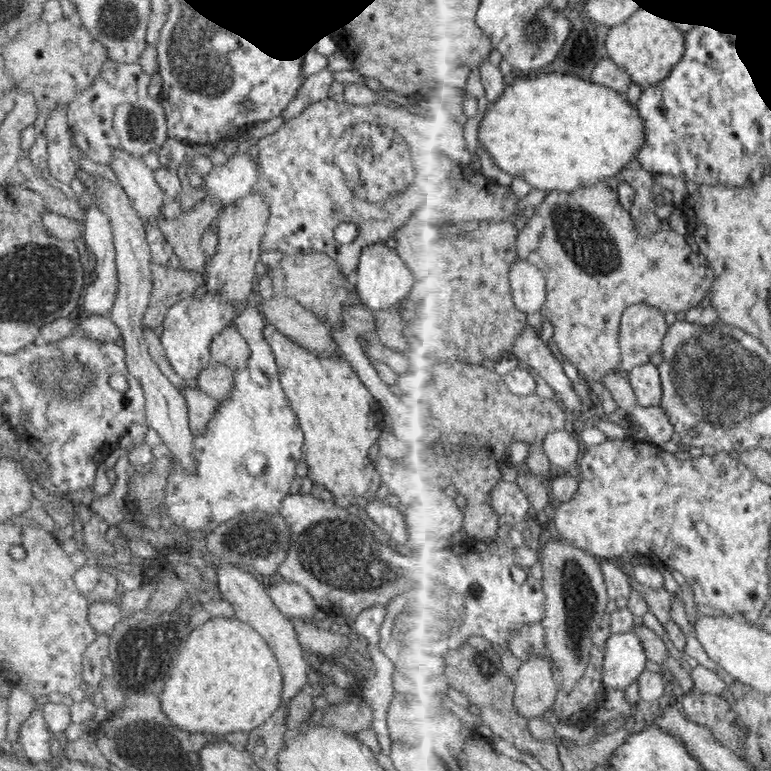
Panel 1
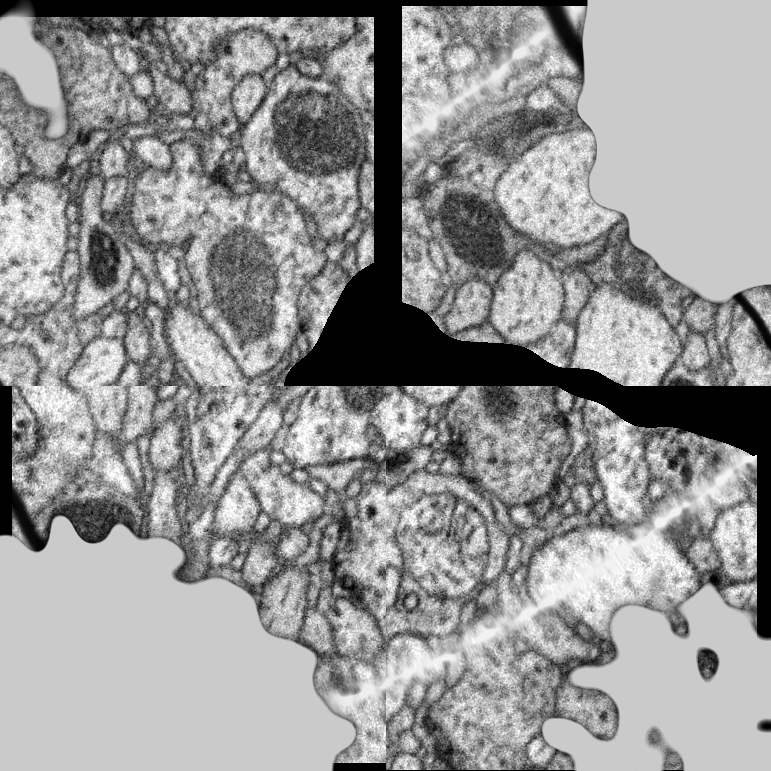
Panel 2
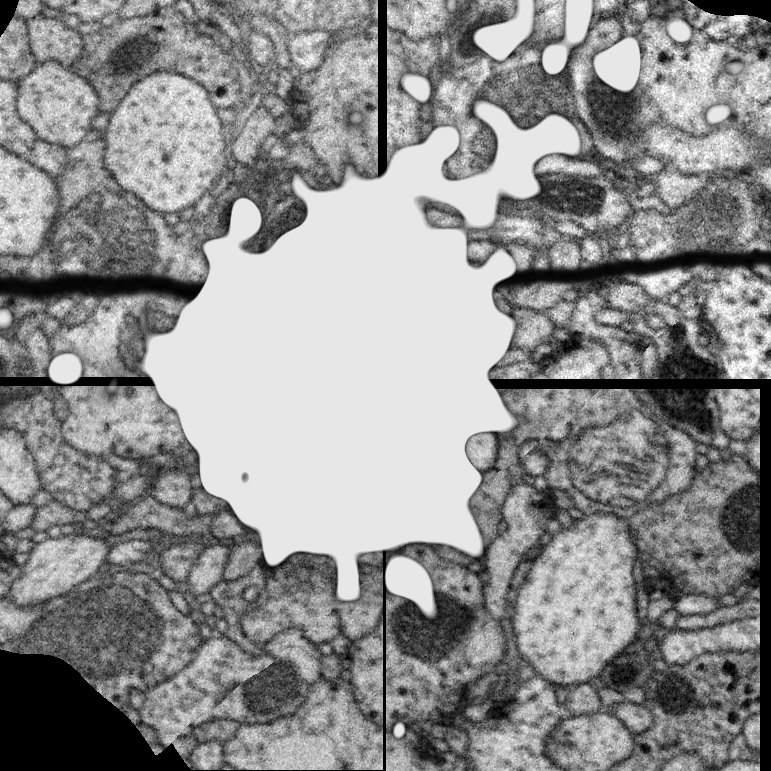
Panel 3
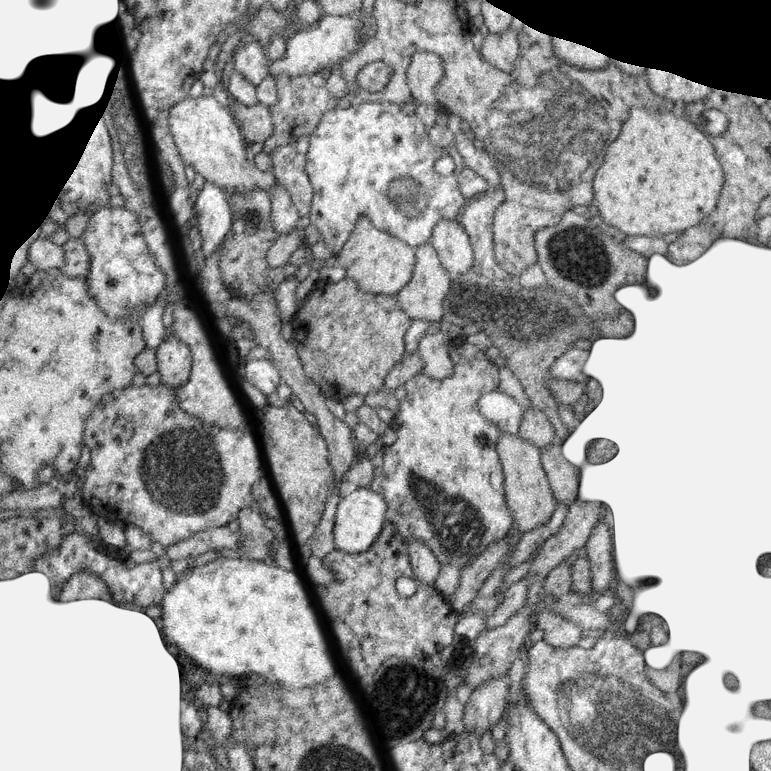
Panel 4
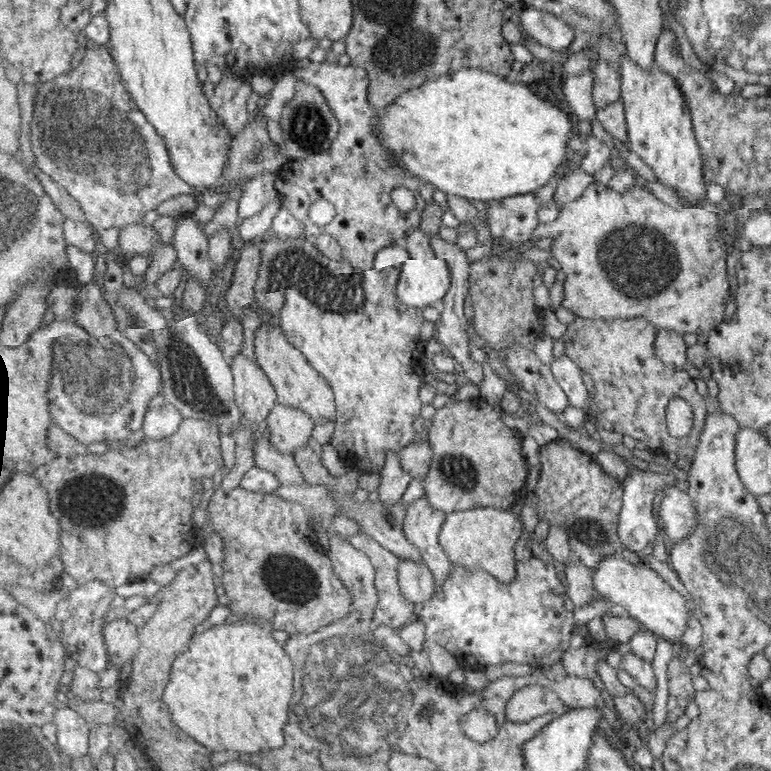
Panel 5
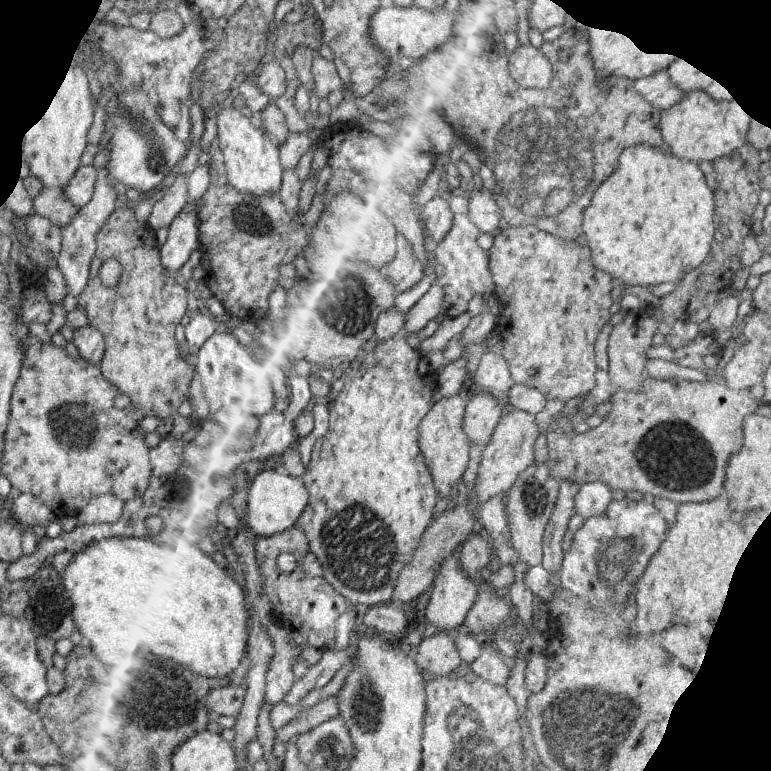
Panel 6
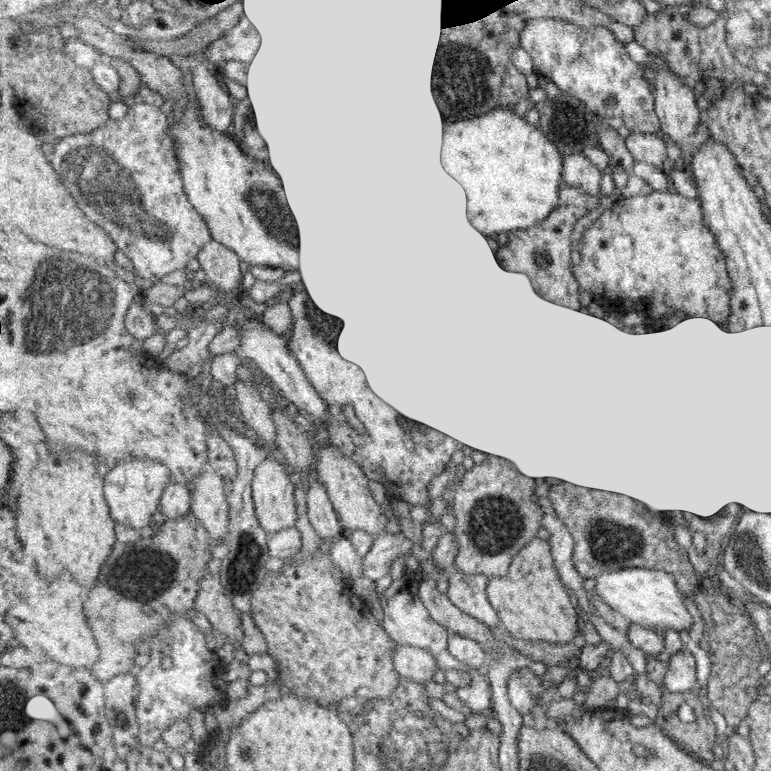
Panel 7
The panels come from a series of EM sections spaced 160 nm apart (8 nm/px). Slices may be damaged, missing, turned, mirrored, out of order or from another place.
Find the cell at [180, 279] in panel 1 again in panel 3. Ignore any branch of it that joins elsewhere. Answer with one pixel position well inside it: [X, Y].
[563, 259]

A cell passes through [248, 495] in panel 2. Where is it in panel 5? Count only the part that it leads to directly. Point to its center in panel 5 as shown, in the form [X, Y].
[193, 247]

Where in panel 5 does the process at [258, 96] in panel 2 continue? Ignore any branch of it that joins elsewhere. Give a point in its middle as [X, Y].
[671, 346]

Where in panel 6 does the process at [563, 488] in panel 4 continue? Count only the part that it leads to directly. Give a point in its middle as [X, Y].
[510, 448]

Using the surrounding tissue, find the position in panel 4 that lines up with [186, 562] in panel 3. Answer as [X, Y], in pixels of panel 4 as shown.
[198, 254]

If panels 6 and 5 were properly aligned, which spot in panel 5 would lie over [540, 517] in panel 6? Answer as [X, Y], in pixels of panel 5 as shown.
[186, 385]

